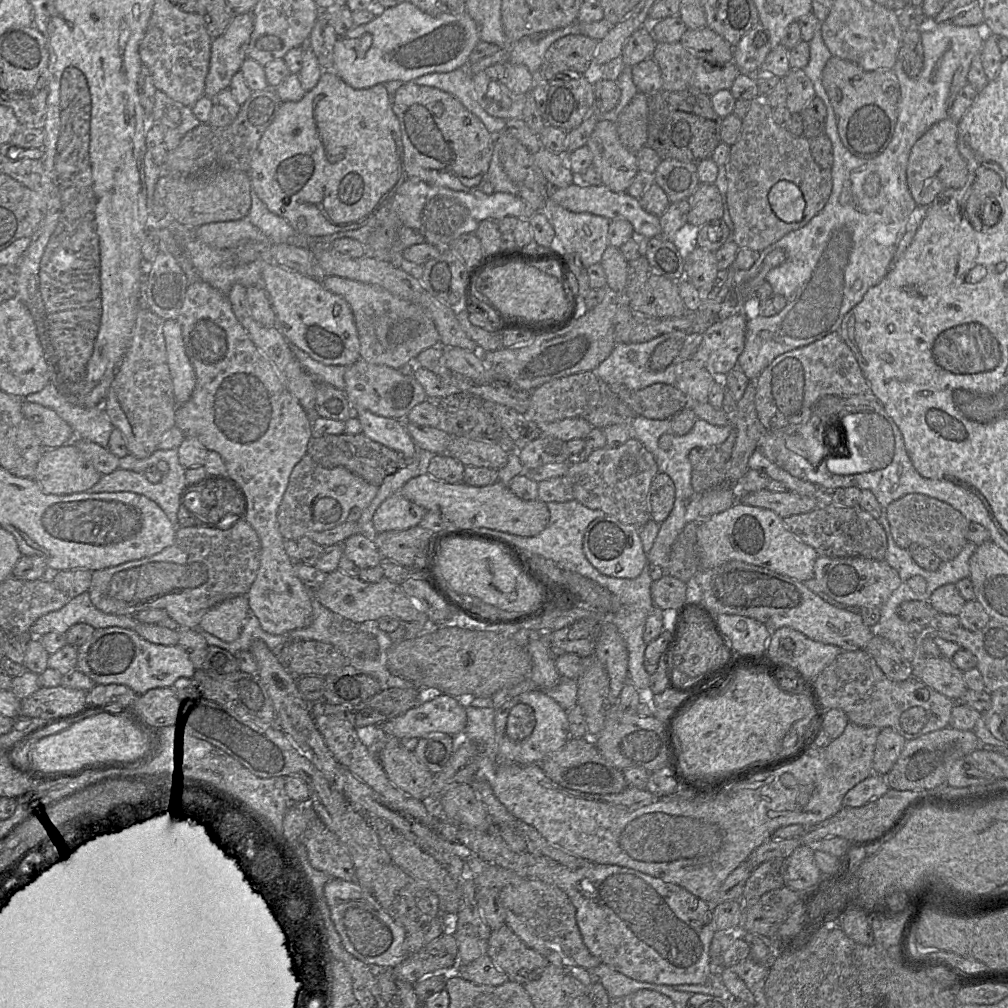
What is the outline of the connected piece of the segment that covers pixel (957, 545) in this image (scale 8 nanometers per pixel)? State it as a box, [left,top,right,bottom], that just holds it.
[885,494,970,561]

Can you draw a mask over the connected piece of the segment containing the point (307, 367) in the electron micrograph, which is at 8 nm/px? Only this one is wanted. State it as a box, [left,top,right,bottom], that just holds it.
[291,346,348,390]

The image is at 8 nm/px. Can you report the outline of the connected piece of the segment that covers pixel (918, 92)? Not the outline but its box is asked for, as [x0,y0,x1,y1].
[737,23,984,381]

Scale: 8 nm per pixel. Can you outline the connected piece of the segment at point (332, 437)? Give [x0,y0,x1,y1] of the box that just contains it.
[307,434,407,486]

